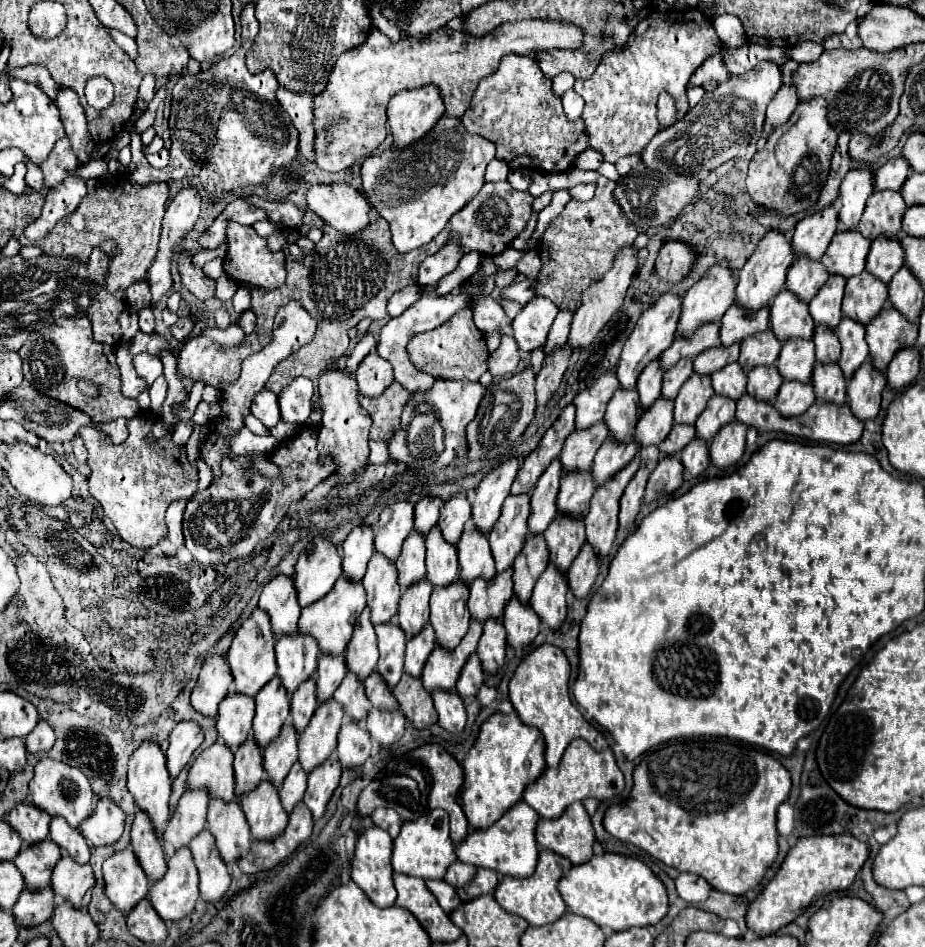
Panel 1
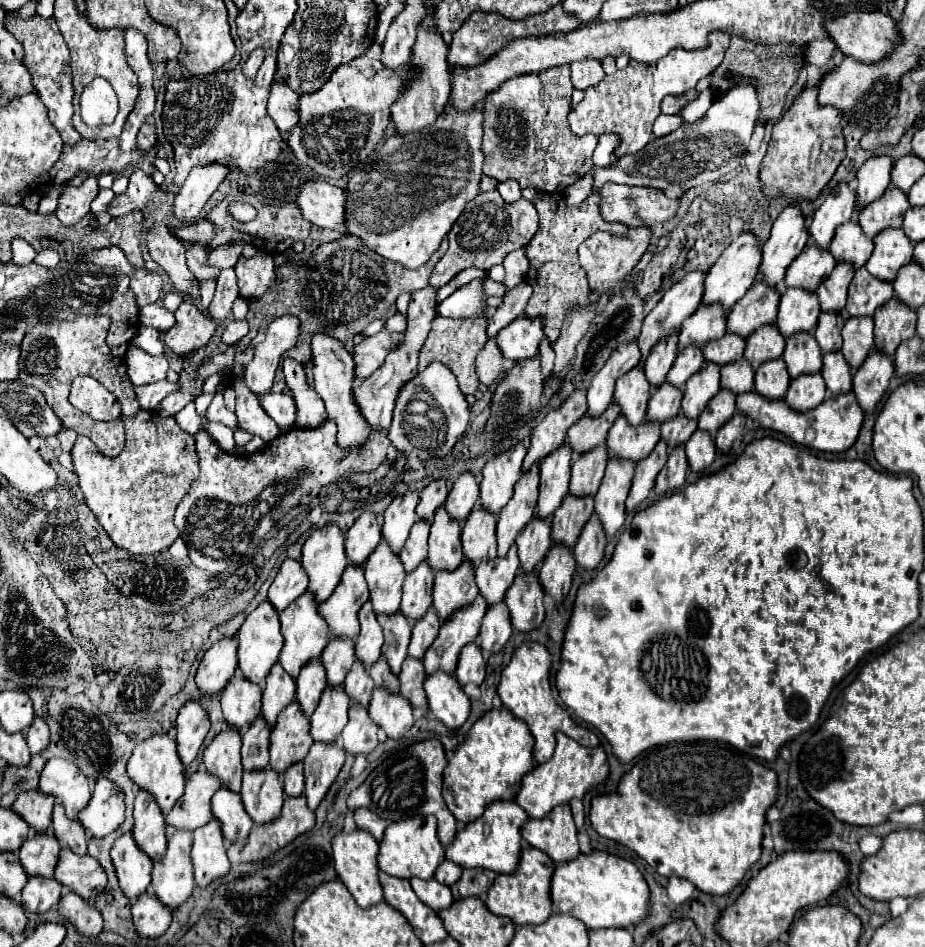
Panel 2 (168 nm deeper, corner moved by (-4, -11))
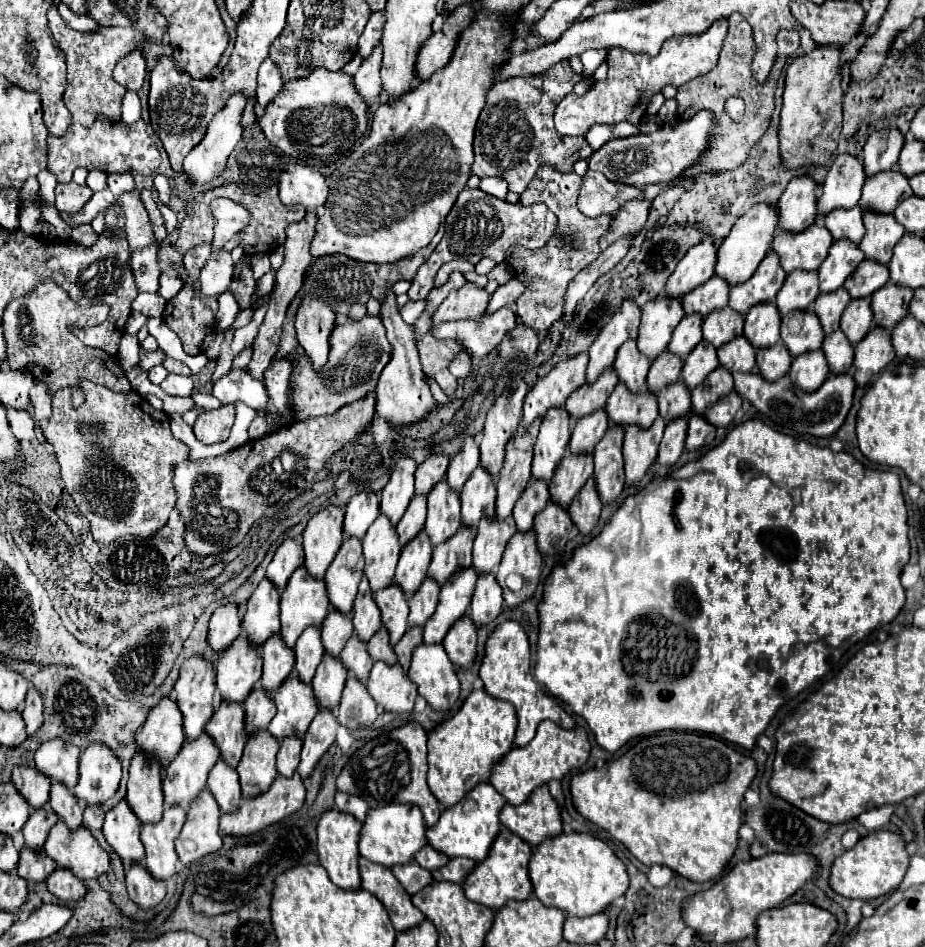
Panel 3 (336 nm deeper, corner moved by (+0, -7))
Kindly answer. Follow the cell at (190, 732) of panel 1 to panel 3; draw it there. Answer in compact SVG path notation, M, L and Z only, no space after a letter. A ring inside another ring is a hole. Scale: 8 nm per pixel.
M188 658L184 662L184 666L180 668L180 678L174 686L174 700L184 716L184 734L186 738L194 740L204 732L206 722L212 718L214 708L212 708L212 696L216 690L216 678L214 678L214 670L208 662L204 662L202 658Z

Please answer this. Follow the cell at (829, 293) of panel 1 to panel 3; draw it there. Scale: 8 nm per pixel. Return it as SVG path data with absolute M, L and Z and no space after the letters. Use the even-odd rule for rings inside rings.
M838 240L832 244L828 258L818 268L820 292L828 294L842 288L844 280L854 272L854 268L864 260L864 254L850 240Z

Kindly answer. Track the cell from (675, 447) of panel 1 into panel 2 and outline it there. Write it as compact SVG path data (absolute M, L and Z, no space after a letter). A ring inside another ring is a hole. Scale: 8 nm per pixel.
M682 412L676 414L674 418L666 420L662 424L662 438L668 442L668 446L676 444L686 444L690 434L696 430L696 420L686 418Z

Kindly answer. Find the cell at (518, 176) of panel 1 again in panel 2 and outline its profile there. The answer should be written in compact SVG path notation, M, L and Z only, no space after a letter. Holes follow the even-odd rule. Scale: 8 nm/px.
M506 180L506 182L498 184L496 190L500 192L500 196L502 196L506 202L516 202L516 200L522 196L522 192L520 192L520 188L518 188L518 182L514 182L514 180Z

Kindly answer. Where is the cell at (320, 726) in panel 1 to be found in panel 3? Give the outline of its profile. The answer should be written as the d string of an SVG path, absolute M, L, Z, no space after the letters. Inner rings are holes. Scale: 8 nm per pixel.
M330 656L322 658L322 664L318 666L316 676L312 678L314 698L320 710L330 710L330 712L336 710L342 698L346 676L348 672L338 658L330 658Z

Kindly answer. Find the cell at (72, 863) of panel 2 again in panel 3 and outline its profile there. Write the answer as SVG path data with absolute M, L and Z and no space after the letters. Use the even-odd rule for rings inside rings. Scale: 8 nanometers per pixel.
M58 822L48 834L44 852L50 854L60 868L74 872L82 882L108 872L108 854L84 828L72 832L66 830L64 822Z

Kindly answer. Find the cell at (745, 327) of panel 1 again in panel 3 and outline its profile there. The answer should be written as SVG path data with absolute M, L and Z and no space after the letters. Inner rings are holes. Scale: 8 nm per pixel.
M770 250L748 282L730 288L728 306L738 314L748 314L748 310L760 302L774 302L784 278L786 272L780 268L778 256Z

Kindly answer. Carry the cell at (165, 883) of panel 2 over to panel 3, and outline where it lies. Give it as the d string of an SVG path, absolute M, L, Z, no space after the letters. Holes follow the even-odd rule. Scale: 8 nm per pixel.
M180 806L164 810L164 816L158 824L142 826L142 844L146 848L144 866L152 878L168 880L178 872L178 856L174 850L174 840L186 822L186 812Z

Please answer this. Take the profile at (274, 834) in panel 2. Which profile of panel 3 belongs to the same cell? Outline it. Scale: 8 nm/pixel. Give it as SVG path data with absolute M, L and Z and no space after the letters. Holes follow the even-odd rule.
M294 774L292 778L278 776L268 792L264 792L262 796L252 798L252 800L242 800L242 806L238 808L238 812L220 816L222 836L252 836L260 830L266 830L268 826L280 822L282 818L288 818L288 814L298 812L304 806L304 792L306 792L306 788L298 774Z

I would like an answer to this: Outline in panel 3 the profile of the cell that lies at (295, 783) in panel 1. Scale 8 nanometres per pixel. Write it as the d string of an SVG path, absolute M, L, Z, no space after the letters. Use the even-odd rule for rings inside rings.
M286 738L280 742L276 768L284 778L290 778L296 772L300 764L300 750L302 750L302 742L298 738Z

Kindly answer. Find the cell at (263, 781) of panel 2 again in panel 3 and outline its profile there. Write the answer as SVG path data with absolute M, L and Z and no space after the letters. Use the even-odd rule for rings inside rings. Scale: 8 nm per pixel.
M258 732L250 736L242 760L236 768L236 772L240 774L242 798L254 798L268 790L268 786L278 776L276 754L278 740L272 738L268 732Z

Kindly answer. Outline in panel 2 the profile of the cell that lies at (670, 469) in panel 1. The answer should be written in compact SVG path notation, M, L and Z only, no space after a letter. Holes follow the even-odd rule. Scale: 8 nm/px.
M674 446L668 452L668 462L664 470L656 478L656 494L666 494L668 490L680 488L686 478L686 468L688 468L688 458L684 452L684 446Z

